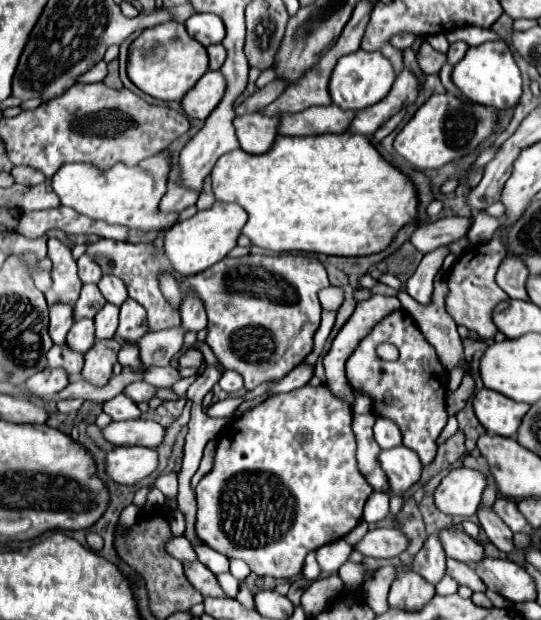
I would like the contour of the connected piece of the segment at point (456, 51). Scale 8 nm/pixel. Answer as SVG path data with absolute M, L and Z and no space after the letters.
M463 41L450 44L447 52L448 62L455 62L455 64L460 62L466 54L468 48L469 46Z

